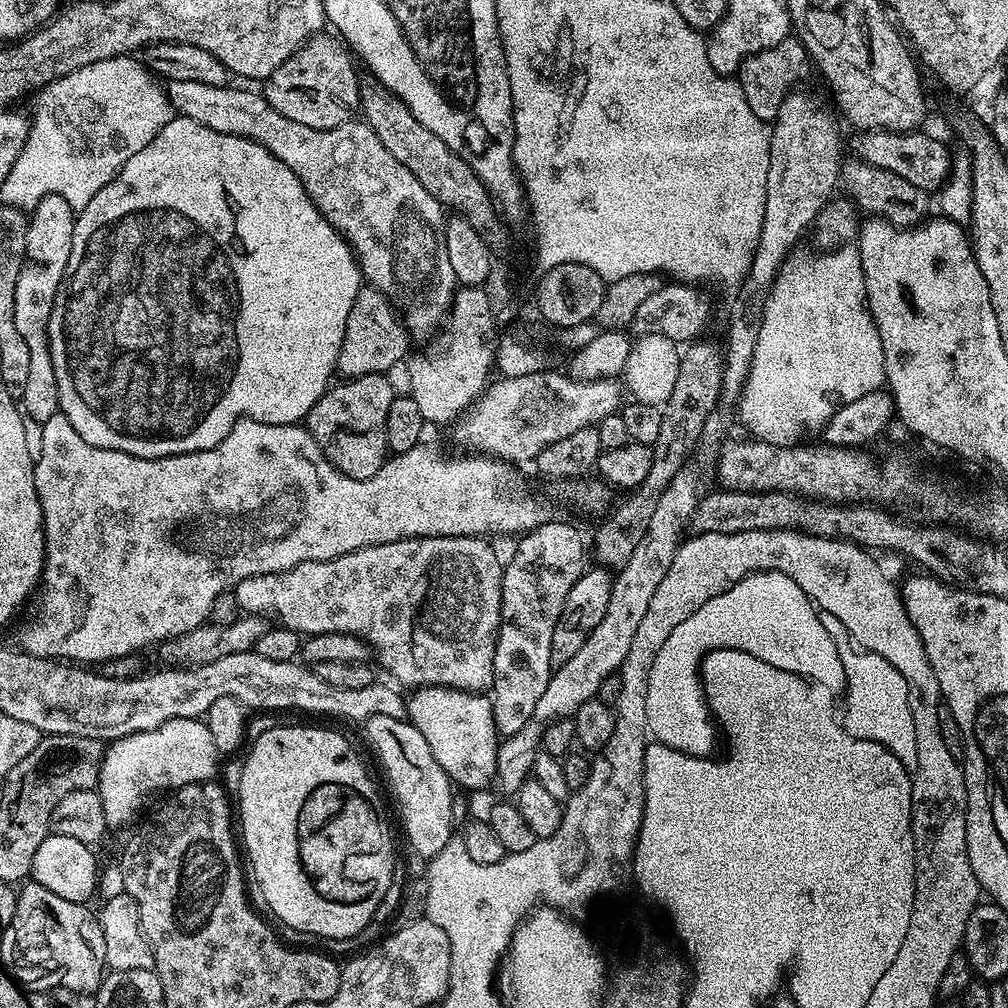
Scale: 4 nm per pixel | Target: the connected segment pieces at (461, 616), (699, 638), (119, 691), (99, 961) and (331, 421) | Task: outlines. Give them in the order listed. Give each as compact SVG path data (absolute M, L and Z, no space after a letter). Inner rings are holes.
M417 536L411 540L395 540L389 544L372 544L369 548L359 548L350 554L342 554L336 556L333 560L311 560L310 562L302 562L298 566L294 566L285 572L275 572L274 574L266 574L265 576L251 576L242 582L238 582L234 589L236 597L238 598L238 606L241 613L244 614L269 614L273 612L274 615L280 618L279 623L285 628L293 628L294 631L303 634L305 637L317 636L323 632L350 632L353 636L359 636L360 639L368 641L369 645L380 655L382 663L388 667L388 672L393 676L393 681L399 682L401 685L412 684L411 686L431 686L434 688L457 688L460 692L474 692L477 694L483 693L485 690L492 687L492 671L494 670L494 650L496 649L496 635L500 629L500 607L502 606L502 582L504 578L504 569L502 567L502 560L496 557L496 552L491 548L487 539L478 536Z
M749 572L736 584L717 591L706 603L698 605L692 614L681 618L666 642L662 642L662 650L658 650L654 666L650 666L650 678L646 686L646 713L651 717L652 728L655 728L656 735L661 740L675 744L676 747L692 749L692 752L703 752L708 748L709 727L705 724L705 707L701 707L693 669L696 657L709 645L725 644L727 648L742 650L758 659L772 656L772 660L776 660L776 666L796 664L796 668L808 668L808 676L816 672L812 680L821 684L826 691L843 693L845 678L838 650L820 652L820 648L824 648L820 640L829 640L831 637L820 621L820 612L790 577L781 572Z
M253 650L224 655L214 662L187 668L165 668L132 680L124 680L128 678L120 676L111 680L108 676L95 676L92 672L69 670L66 673L67 714L73 721L75 735L103 738L108 742L131 733L156 729L162 722L178 717L203 717L219 697L226 696L235 696L245 707L254 708L252 710L278 712L280 708L296 705L308 712L352 722L352 712L344 712L344 708L332 708L332 704L328 704L329 682L324 686L324 692L304 692L304 688L296 688L296 684L292 684L292 676L288 676L288 668L293 663L270 662Z
M35 882L25 883L19 891L15 893L15 898L16 909L20 912L20 925L28 928L28 932L39 934L52 947L56 960L60 960L61 966L66 970L66 978L68 984L72 984L73 994L95 993L104 981L108 963L106 938L102 934L97 913L92 913L88 904L66 902L66 898L50 894L46 886Z
M379 372L341 379L339 381L341 384L333 383L320 400L314 402L314 406L307 414L308 433L314 437L316 445L324 453L326 459L344 476L355 480L372 480L389 455L390 449L386 438L386 410L390 410L394 391L392 392L392 384L388 379L387 375Z

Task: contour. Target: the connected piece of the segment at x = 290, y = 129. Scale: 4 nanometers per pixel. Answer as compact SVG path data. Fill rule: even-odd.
M171 81L167 85L166 94L179 115L188 116L216 133L229 133L255 140L300 179L310 199L313 196L324 196L324 128L305 126L286 118L278 114L261 93L232 87Z

